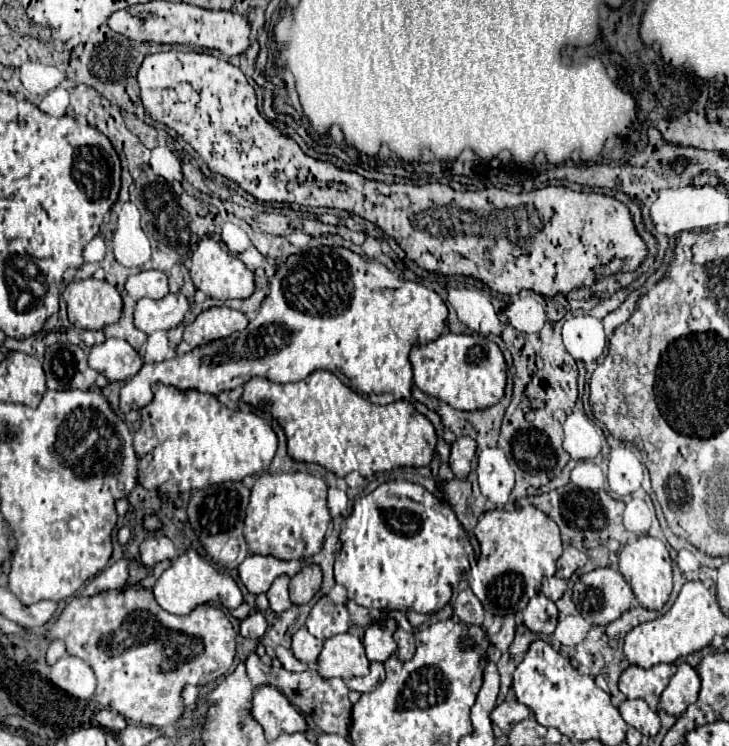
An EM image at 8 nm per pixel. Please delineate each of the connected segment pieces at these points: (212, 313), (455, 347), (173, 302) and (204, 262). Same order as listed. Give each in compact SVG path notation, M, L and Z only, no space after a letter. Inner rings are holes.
M226 306L210 308L184 328L184 340L192 348L196 348L200 344L226 338L238 330L244 330L246 326L248 326L248 320L242 312L226 308Z
M446 332L438 340L414 346L410 352L410 362L414 368L414 384L452 408L458 410L478 410L490 408L502 400L506 390L506 360L502 350L480 334L452 334Z
M182 292L168 294L160 300L140 298L134 312L134 324L146 334L152 334L154 330L172 330L182 324L188 310L190 304Z
M204 238L194 250L190 276L192 276L196 290L202 290L208 298L216 298L216 300L248 298L254 292L254 274L244 266L242 260L230 254L220 242L214 242L210 238Z

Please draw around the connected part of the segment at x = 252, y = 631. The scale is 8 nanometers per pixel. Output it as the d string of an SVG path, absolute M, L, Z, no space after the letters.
M256 612L256 614L250 614L248 618L244 618L240 622L240 634L246 636L246 638L252 638L252 640L258 640L262 638L266 632L266 618Z

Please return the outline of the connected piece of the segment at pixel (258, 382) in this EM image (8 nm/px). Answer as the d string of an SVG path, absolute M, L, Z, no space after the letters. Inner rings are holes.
M316 370L308 378L292 384L270 382L268 386L268 382L270 380L266 378L252 378L250 382L246 382L242 400L262 412L272 414L272 418L278 420L278 424L284 428L288 438L288 454L298 462L320 464L340 478L344 478L354 470L358 470L366 478L376 472L402 468L402 466L418 466L418 468L428 466L436 456L438 438L434 424L426 416L416 412L416 408L406 400L398 400L386 406L372 404L366 398L362 398L358 392L342 384L340 378L328 370Z

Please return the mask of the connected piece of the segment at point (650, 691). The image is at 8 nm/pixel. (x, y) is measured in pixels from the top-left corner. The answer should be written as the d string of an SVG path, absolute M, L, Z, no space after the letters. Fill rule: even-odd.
M656 664L648 670L640 666L630 666L620 676L620 692L626 694L626 698L642 698L648 702L648 706L656 712L662 690L670 682L672 668L668 664Z

